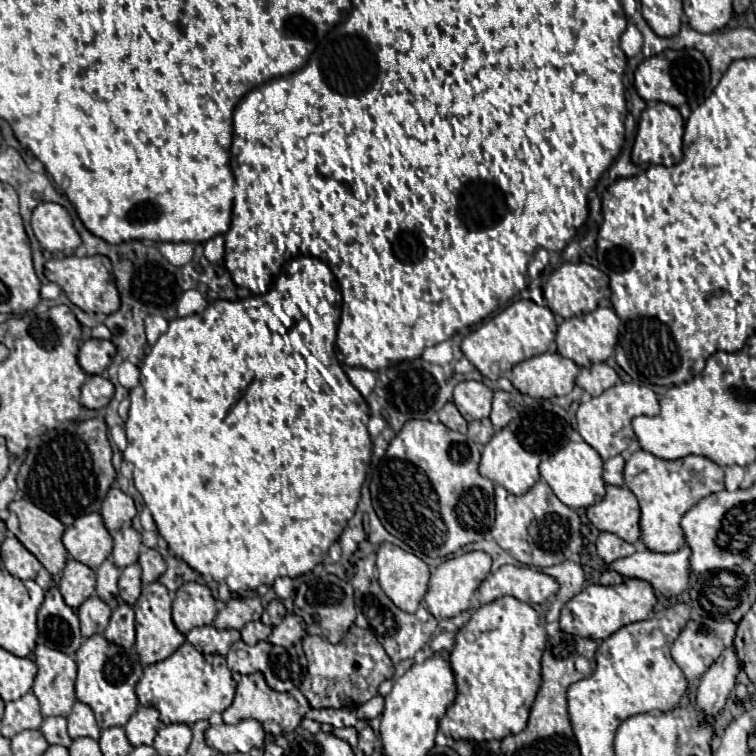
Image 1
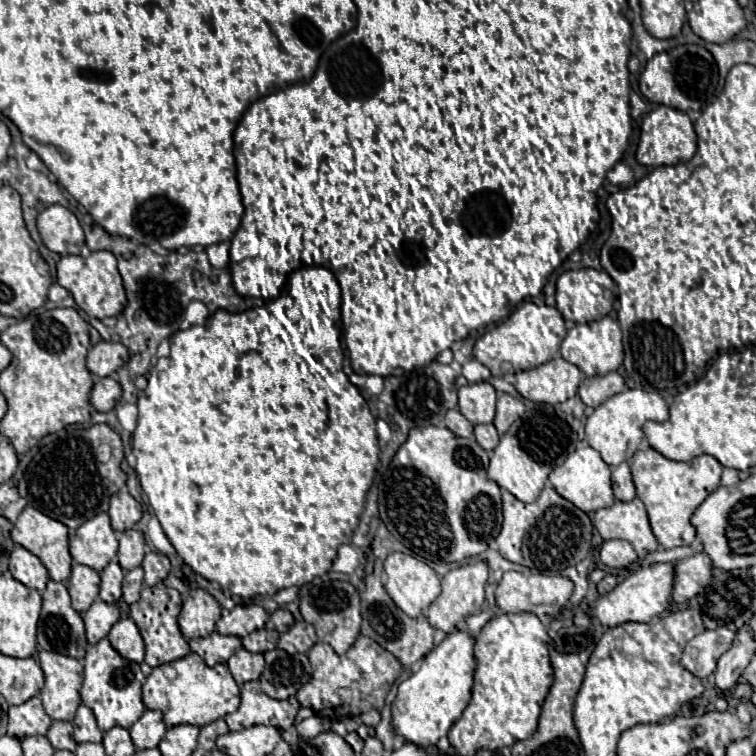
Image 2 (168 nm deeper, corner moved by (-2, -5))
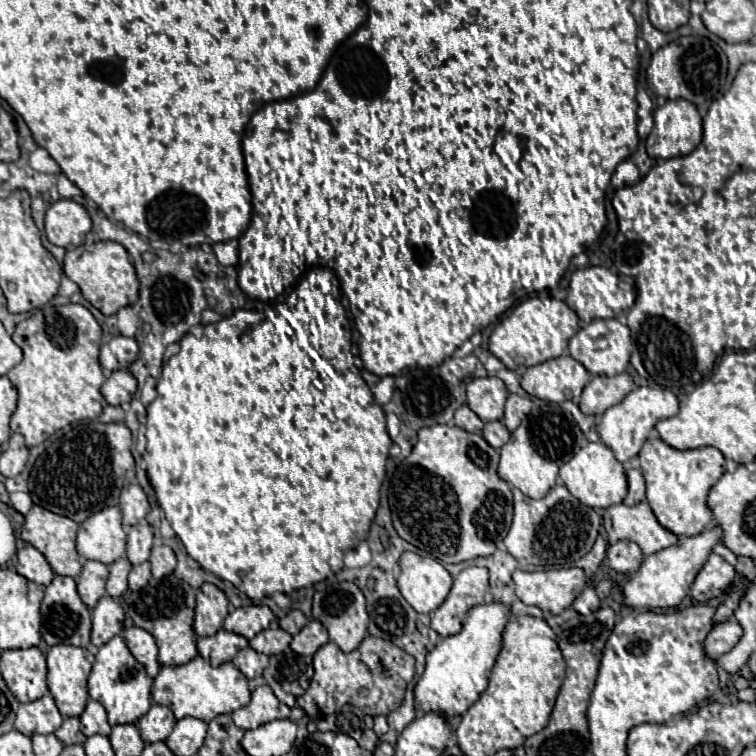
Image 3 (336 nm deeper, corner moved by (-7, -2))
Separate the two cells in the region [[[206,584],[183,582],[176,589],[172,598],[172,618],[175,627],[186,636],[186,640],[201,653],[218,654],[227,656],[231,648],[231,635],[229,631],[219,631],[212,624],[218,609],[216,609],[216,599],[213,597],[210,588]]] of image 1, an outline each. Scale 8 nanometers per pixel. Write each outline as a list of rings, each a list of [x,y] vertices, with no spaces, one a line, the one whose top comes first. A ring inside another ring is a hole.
[[[183,582],[173,593],[173,623],[185,636],[195,627],[211,625],[217,615],[216,599],[207,586],[196,582]]]
[[[213,624],[195,627],[187,633],[186,640],[201,653],[227,656],[233,641],[229,631],[219,630]]]

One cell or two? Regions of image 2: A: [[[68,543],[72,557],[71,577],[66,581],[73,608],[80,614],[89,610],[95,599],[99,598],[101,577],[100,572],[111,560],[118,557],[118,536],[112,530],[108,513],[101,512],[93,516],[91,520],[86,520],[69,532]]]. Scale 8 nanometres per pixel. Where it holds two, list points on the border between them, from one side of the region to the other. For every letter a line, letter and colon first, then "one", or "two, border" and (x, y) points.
A: two, border (73, 562), (76, 561), (88, 565), (99, 572)

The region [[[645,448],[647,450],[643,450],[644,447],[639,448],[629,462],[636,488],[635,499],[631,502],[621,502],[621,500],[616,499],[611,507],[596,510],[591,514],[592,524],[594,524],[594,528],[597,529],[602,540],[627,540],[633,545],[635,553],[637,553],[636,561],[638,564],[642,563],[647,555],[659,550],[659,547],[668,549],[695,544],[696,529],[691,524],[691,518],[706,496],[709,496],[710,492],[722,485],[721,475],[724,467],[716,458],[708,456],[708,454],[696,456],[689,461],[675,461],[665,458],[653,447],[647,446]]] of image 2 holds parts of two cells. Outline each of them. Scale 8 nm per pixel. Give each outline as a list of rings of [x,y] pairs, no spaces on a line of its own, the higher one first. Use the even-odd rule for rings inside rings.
[[[653,447],[638,449],[629,462],[635,483],[636,497],[643,502],[653,534],[665,549],[676,546],[695,544],[696,529],[691,524],[691,518],[697,507],[716,490],[721,483],[722,464],[713,456],[702,454],[689,461],[675,461],[665,458]]]
[[[635,497],[631,502],[615,500],[609,508],[591,514],[592,524],[602,540],[621,539],[633,545],[640,564],[647,555],[659,550],[660,544],[653,534],[643,502]]]

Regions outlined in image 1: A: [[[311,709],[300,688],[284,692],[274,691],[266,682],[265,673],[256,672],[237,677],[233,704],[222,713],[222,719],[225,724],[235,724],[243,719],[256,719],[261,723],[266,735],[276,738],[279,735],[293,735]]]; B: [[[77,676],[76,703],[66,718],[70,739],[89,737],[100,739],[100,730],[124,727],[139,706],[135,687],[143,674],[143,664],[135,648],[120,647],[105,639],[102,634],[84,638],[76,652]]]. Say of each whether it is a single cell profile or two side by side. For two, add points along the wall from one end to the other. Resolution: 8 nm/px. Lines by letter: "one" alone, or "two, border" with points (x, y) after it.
A: one
B: two, border (78, 701), (84, 702), (91, 709), (96, 725), (100, 729)

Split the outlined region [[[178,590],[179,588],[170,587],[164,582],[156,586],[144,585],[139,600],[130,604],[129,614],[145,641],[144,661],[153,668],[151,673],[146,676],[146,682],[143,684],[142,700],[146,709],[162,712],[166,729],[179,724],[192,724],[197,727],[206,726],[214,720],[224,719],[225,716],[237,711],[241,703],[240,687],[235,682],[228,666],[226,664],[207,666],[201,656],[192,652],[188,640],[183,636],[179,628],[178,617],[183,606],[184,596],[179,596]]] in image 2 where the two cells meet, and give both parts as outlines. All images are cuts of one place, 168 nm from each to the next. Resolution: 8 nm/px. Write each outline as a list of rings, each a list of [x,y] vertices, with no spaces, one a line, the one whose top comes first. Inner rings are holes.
[[[164,582],[156,586],[144,585],[139,600],[130,604],[129,616],[137,625],[141,637],[145,641],[144,661],[151,668],[179,660],[179,658],[187,656],[192,651],[178,624],[178,617],[184,601],[184,596],[179,596],[178,590],[179,588],[170,587]]]
[[[192,651],[179,660],[153,668],[143,684],[142,700],[146,709],[162,712],[166,729],[179,724],[206,726],[237,711],[241,703],[240,687],[228,666],[207,666],[205,660]]]

